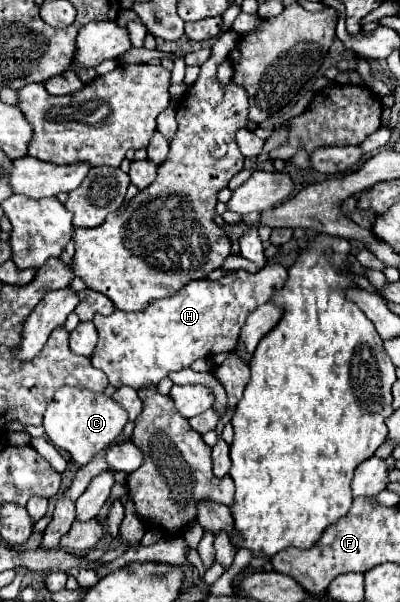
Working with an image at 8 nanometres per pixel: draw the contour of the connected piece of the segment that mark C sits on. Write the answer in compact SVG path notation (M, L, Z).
M62 386L44 412L44 430L48 440L74 458L74 462L88 464L102 448L106 448L124 430L128 422L126 410L106 394L84 390L78 386Z

